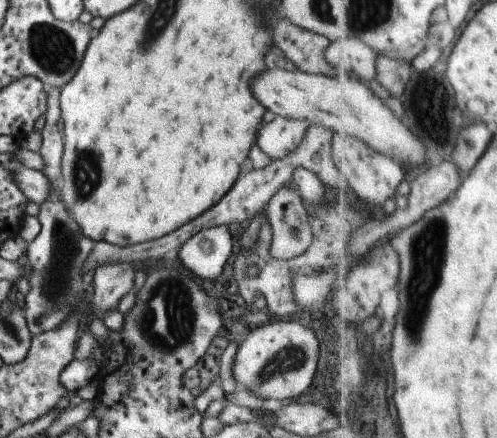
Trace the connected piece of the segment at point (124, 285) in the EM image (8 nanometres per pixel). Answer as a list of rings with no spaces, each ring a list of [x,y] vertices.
[[[105,263],[91,273],[93,293],[88,301],[93,305],[95,315],[113,309],[121,295],[125,295],[133,285],[133,267],[129,263]]]

